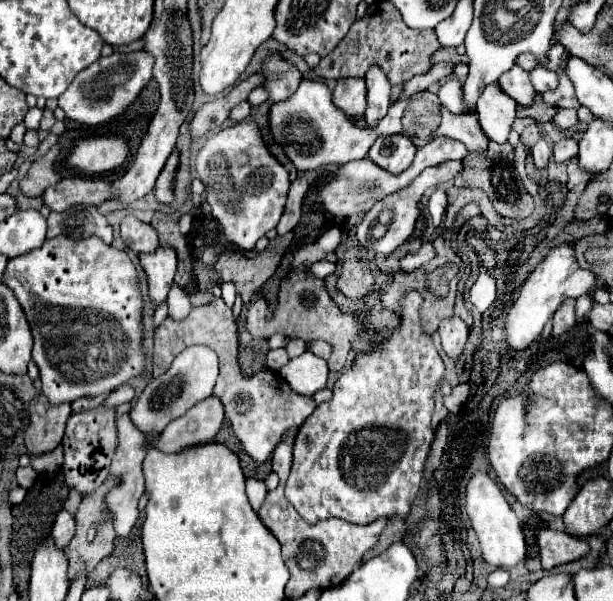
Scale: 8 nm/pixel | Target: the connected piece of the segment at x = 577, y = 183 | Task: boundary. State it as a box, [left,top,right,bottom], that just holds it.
[568,159,588,193]

